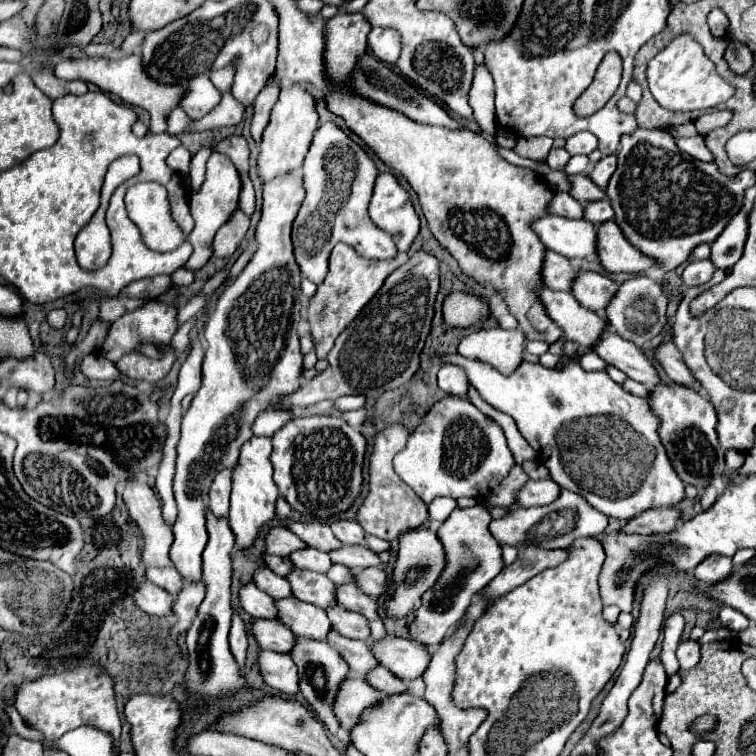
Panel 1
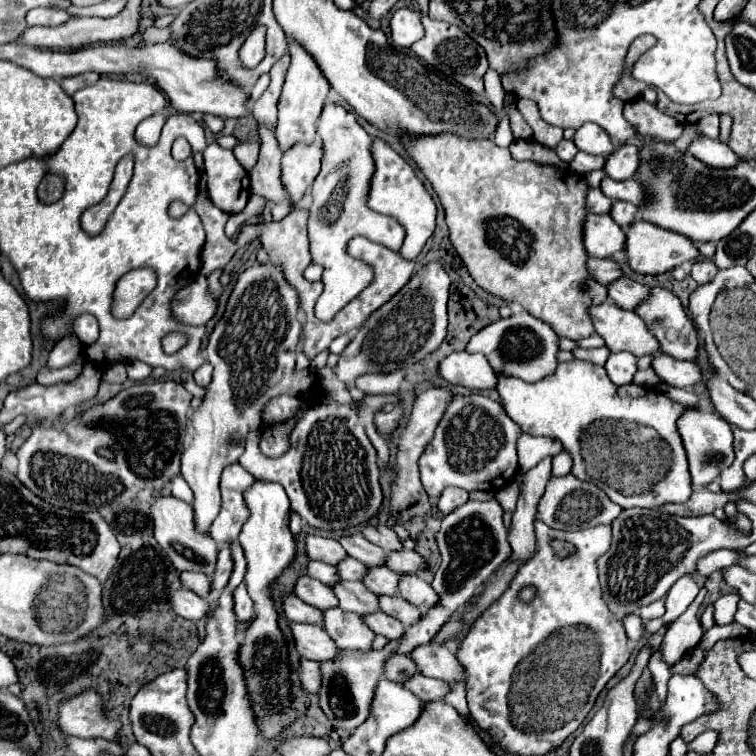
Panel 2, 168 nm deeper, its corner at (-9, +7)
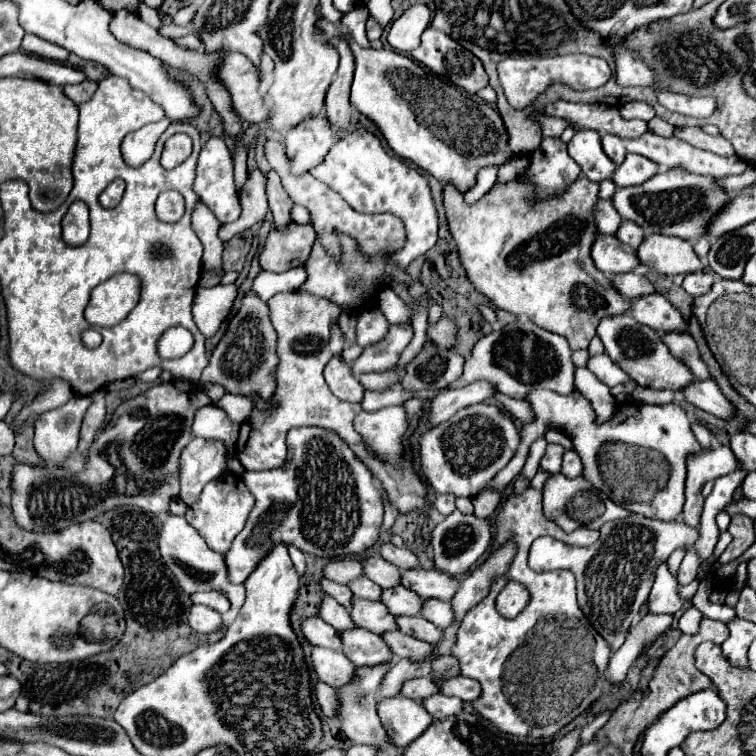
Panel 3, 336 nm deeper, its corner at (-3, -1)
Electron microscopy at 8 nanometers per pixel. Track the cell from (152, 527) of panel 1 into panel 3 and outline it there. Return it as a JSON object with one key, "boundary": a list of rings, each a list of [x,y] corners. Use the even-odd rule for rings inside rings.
{"boundary":[[[168,514],[164,518],[162,530],[158,534],[158,548],[160,548],[162,562],[172,570],[172,574],[176,576],[176,580],[184,592],[192,594],[192,592],[200,592],[200,590],[216,590],[216,592],[222,592],[232,602],[234,612],[238,612],[242,608],[244,586],[236,586],[236,584],[228,582],[228,574],[224,568],[224,556],[210,550],[208,544],[204,542],[204,538],[198,534],[198,530],[194,526],[190,526],[184,516]]]}

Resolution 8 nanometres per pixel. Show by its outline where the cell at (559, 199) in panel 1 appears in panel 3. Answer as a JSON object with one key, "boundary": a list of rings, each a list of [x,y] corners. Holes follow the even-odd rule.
{"boundary":[[[598,200],[596,202],[596,210],[594,210],[594,220],[596,220],[596,228],[598,232],[604,234],[614,234],[616,228],[620,226],[620,214],[616,214],[616,210],[612,208],[610,200]]]}

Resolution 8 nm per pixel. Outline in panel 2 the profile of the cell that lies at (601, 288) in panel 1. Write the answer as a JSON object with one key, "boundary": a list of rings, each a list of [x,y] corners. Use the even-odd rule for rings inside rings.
{"boundary":[[[620,278],[608,286],[610,300],[624,310],[634,310],[636,304],[642,304],[650,296],[650,288],[630,278]]]}

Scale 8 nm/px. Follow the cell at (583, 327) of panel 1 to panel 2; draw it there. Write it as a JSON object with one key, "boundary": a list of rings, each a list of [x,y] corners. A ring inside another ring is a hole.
{"boundary":[[[604,302],[590,308],[590,318],[594,330],[606,340],[610,352],[630,352],[636,358],[662,354],[656,336],[646,328],[644,320],[638,318],[636,312]]]}

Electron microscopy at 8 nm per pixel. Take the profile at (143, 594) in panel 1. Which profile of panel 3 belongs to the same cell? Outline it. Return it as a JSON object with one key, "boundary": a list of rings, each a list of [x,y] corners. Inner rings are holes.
{"boundary":[[[192,606],[190,608],[190,616],[188,616],[188,624],[194,632],[202,632],[202,634],[210,634],[214,632],[220,624],[222,624],[222,618],[218,612],[214,612],[212,608],[208,606]]]}

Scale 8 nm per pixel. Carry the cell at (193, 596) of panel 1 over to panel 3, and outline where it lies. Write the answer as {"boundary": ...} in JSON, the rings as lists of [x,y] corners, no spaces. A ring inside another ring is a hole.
{"boundary":[[[298,426],[288,432],[288,458],[282,468],[266,470],[266,472],[250,472],[244,470],[240,474],[246,488],[254,494],[256,506],[250,512],[250,518],[244,530],[234,538],[232,548],[224,554],[228,578],[232,584],[242,584],[256,564],[268,554],[270,546],[276,542],[294,544],[306,554],[336,558],[344,554],[362,554],[370,548],[380,534],[382,526],[382,498],[378,488],[374,486],[370,470],[362,464],[362,460],[352,452],[352,448],[332,430],[320,426]]]}

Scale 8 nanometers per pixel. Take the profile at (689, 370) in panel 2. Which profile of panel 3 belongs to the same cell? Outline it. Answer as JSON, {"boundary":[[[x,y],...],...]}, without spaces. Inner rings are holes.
{"boundary":[[[694,380],[684,386],[680,394],[696,408],[702,408],[718,418],[730,418],[734,412],[734,406],[724,398],[714,380]]]}

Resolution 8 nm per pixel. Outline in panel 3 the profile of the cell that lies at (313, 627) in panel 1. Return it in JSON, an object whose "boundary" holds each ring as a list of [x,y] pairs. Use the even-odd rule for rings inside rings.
{"boundary":[[[350,628],[338,632],[342,640],[342,652],[354,662],[354,666],[372,666],[386,664],[392,658],[384,640],[378,634],[368,632],[364,628]]]}

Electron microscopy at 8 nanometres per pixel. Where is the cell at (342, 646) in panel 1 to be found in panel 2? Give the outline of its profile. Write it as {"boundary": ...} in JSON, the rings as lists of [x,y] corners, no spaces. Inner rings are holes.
{"boundary":[[[394,654],[390,656],[390,660],[386,662],[386,678],[398,684],[404,684],[406,680],[410,680],[410,676],[418,674],[418,668],[414,664],[414,660],[410,656],[402,656],[402,654]]]}

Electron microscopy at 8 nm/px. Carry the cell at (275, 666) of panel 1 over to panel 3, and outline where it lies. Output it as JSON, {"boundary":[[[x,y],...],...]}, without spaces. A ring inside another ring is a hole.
{"boundary":[[[316,682],[314,696],[316,696],[316,704],[324,712],[324,716],[328,716],[328,718],[336,716],[336,688],[332,688],[324,682]]]}

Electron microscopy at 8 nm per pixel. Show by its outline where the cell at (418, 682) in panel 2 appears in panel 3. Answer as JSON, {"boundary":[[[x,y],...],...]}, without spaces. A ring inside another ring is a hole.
{"boundary":[[[432,694],[428,698],[424,698],[422,706],[426,708],[428,714],[432,714],[432,718],[448,718],[456,712],[462,710],[462,700],[456,700],[456,698],[450,698],[450,696],[444,696],[444,694]]]}

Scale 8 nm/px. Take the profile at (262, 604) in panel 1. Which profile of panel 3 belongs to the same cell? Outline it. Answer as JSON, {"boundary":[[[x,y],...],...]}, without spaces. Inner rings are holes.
{"boundary":[[[310,616],[310,618],[302,620],[302,634],[312,646],[340,650],[340,638],[338,638],[336,630],[330,624],[326,624],[324,620],[320,620],[318,616]]]}

